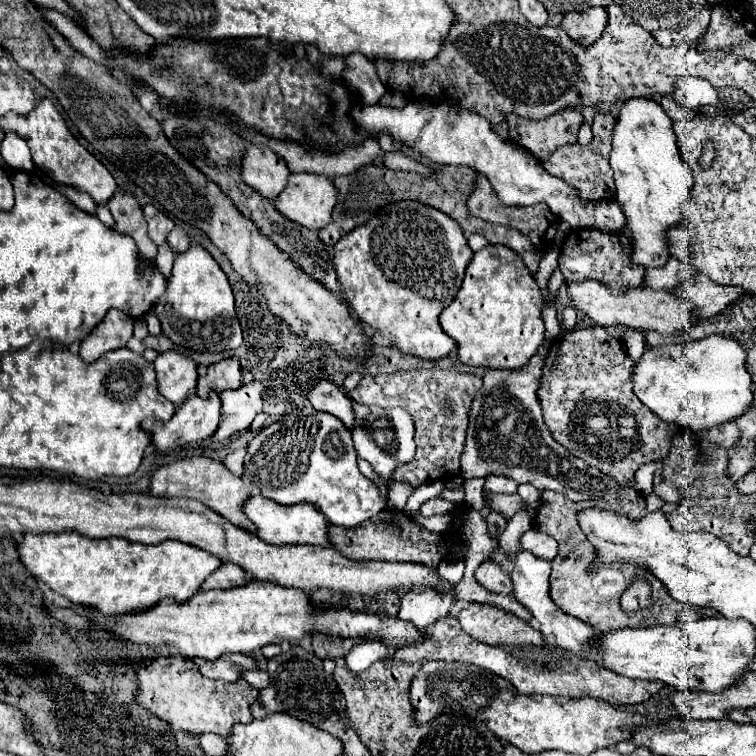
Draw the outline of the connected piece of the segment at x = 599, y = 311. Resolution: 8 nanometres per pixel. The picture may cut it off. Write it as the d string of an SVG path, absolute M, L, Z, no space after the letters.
M582 280L576 284L566 282L566 290L568 296L574 300L574 306L584 314L588 314L600 326L624 324L642 330L656 330L660 334L674 334L690 328L696 322L696 314L692 306L686 300L676 298L666 290L652 290L646 286L638 286L638 288L628 288L628 292L626 290L616 292L596 280Z

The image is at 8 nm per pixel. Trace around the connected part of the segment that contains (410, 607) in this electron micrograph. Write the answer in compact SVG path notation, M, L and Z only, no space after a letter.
M406 592L400 614L416 628L424 628L446 616L452 602L452 596L436 596L436 592Z

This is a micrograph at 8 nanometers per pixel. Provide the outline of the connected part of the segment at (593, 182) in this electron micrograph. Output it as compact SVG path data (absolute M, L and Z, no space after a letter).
M598 112L592 122L593 138L590 144L570 144L558 148L548 160L542 162L542 166L558 178L564 178L572 182L572 186L578 188L580 198L584 200L610 200L614 198L613 171L610 168L609 157L612 150L612 132L614 130L614 118L610 112Z

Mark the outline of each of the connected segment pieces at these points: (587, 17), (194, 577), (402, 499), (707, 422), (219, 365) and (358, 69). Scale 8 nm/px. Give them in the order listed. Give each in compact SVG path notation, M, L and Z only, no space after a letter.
M588 8L586 12L570 12L562 20L562 28L580 44L592 44L602 36L608 24L606 8Z
M78 532L24 534L24 540L18 544L18 552L28 572L40 576L56 594L68 598L72 604L98 608L104 614L146 610L164 596L188 600L222 564L218 556L178 540L140 544L124 538L92 540Z
M402 482L392 484L388 490L388 508L390 510L404 510L406 500L412 492L414 492L414 488L408 484L402 484Z
M714 334L702 340L689 341L685 344L664 344L652 350L644 350L640 362L636 362L636 378L634 378L634 394L658 414L658 408L680 408L686 411L685 421L693 426L695 432L708 430L712 426L734 422L748 412L754 402L752 378L746 370L748 352L732 338L724 338Z
M224 358L212 366L208 366L206 374L198 378L198 396L208 396L210 390L222 392L228 388L242 386L242 366L238 358Z
M348 56L344 78L364 104L378 104L386 94L386 86L376 76L376 66L364 56Z

